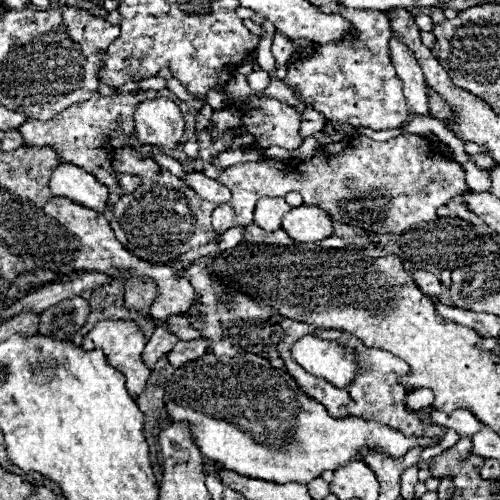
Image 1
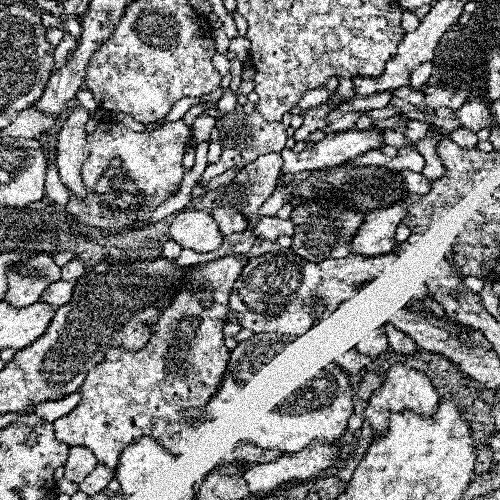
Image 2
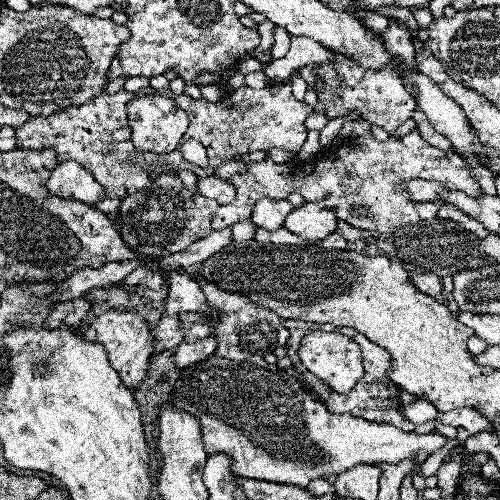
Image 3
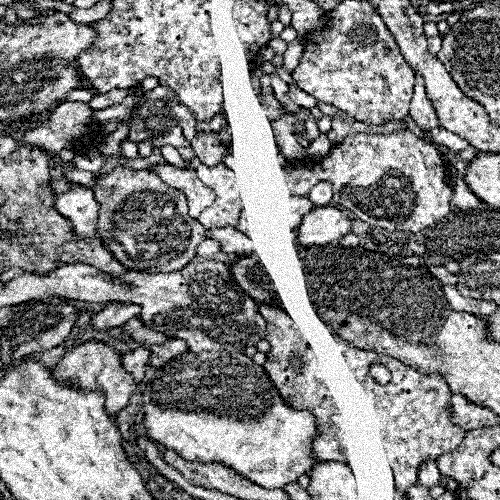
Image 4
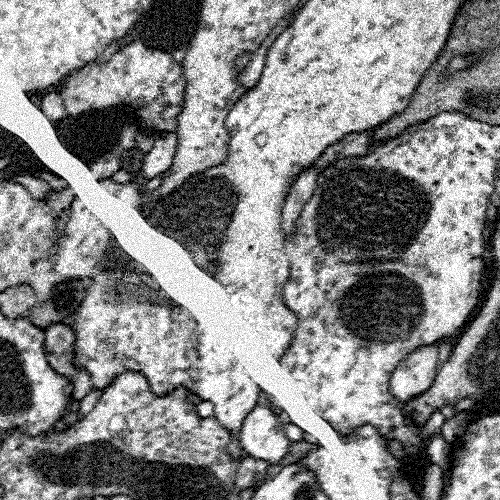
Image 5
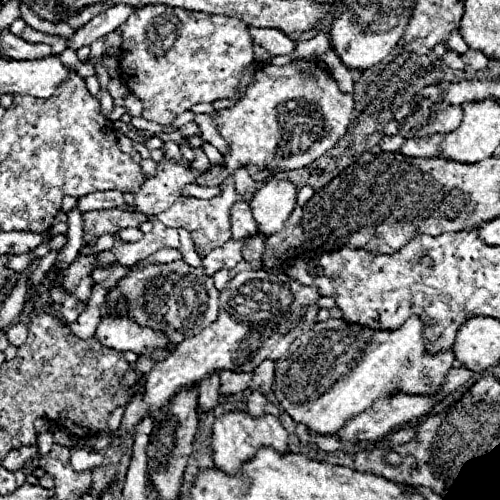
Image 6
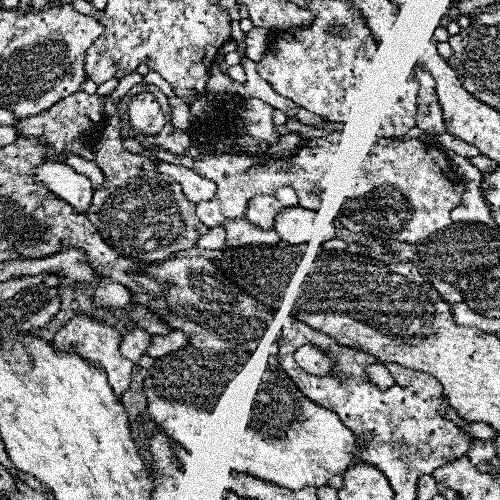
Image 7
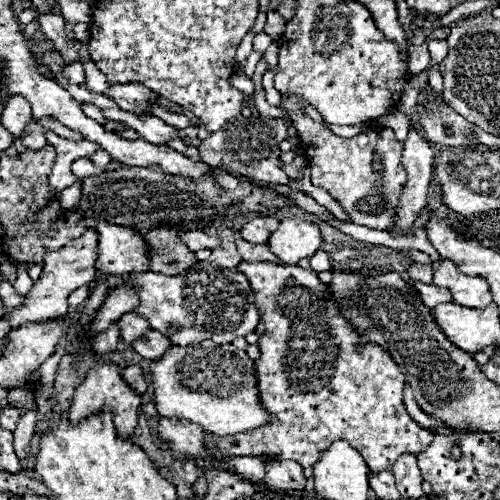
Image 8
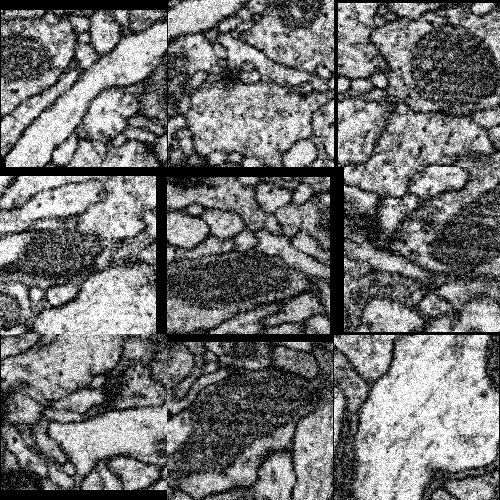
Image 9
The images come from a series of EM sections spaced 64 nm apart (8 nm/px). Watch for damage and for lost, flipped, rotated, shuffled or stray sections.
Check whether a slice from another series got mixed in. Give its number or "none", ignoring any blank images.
5

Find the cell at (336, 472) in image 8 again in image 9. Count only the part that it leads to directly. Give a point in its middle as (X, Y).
(136, 475)

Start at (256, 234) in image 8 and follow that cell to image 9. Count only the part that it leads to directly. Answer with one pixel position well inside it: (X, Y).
(223, 225)

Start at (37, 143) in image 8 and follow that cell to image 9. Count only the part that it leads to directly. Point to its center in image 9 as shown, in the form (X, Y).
(499, 138)

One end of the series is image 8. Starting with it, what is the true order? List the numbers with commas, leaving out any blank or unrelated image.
8, 2, 6, 4, 7, 1, 3, 9

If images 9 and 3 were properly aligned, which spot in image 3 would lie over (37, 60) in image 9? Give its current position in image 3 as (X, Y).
(462, 50)

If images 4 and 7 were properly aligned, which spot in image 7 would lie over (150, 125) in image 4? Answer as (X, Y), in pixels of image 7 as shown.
(141, 115)

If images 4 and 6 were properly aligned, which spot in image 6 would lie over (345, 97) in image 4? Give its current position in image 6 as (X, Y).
(197, 92)

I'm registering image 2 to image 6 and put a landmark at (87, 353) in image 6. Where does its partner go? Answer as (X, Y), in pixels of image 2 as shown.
(432, 200)

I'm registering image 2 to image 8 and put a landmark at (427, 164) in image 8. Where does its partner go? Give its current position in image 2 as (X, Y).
(64, 156)

